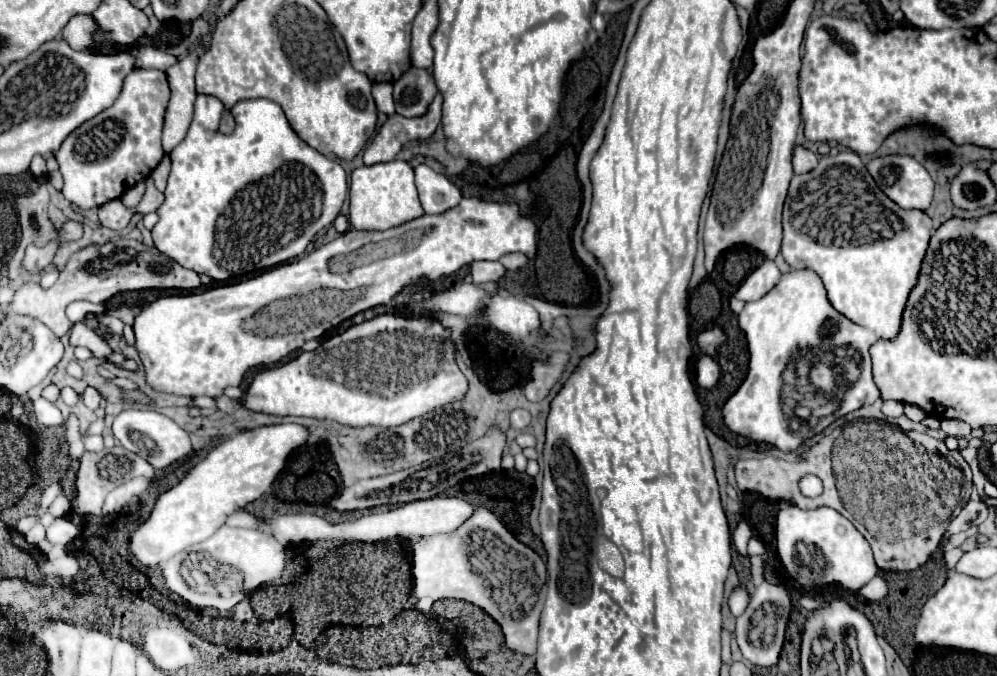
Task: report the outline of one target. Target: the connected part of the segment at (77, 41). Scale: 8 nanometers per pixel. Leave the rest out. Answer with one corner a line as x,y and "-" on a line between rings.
75,16
63,30
63,38
75,50
85,50
97,42
97,24
91,16

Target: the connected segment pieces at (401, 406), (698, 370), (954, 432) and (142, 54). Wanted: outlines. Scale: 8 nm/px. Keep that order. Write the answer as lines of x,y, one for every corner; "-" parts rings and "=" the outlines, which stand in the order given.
383,314
351,326
347,332
325,340
317,350
303,352
287,364
257,372
247,392
241,396
241,406
271,416
309,416
335,420
345,426
391,428
419,418
437,406
459,400
465,392
467,380
455,364
453,342
439,320
425,316
407,318
399,314
=
699,356
695,360
695,382
701,388
711,390
719,382
719,364
711,356
=
941,420
941,430
947,436
955,436
955,438
963,438
971,432
971,426
965,424
963,420
=
141,48
137,52
137,68
157,68
157,70
167,70
171,64
175,64
177,58
159,50
159,48

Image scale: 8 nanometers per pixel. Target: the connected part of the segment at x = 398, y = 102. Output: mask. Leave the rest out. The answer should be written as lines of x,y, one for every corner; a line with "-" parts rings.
411,66
395,84
393,84
395,92
395,110
401,116
407,118
415,118
415,116
423,116
427,112
427,106
431,104
431,100
437,94
433,76
429,70
421,70

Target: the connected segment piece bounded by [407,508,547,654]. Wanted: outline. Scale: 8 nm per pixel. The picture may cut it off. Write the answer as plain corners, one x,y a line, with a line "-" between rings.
477,508
475,514
455,532
451,534
437,534
437,536
421,536
421,538
407,538
411,544
411,562
413,562
413,594
417,596
415,608
419,612
431,612
433,602
443,598
459,598
467,600
479,608
483,608
493,620
499,622
505,634
505,642
511,650
521,654
535,654
537,648
537,628
539,628
539,614
543,610
545,594
547,594
547,576
545,576
545,562
537,552
529,546
519,542
487,508

